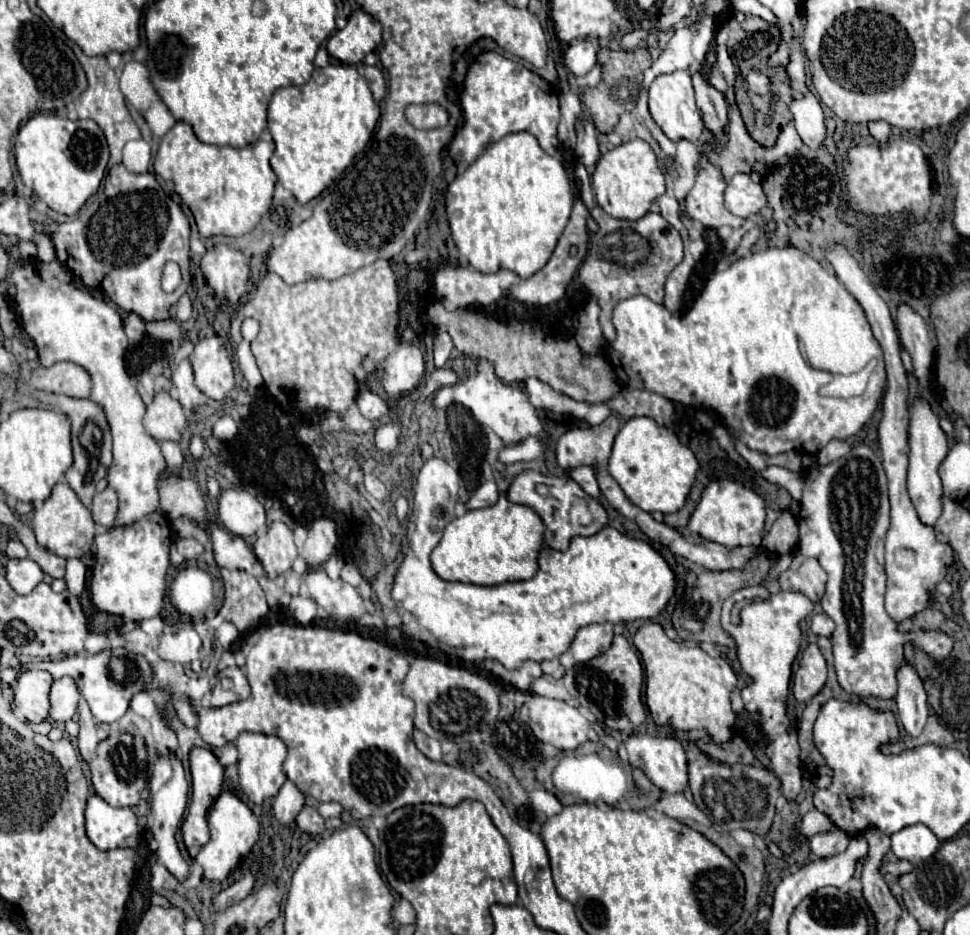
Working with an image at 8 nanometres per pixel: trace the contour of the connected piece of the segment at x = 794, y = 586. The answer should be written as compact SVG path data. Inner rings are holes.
M800 555L794 559L788 571L782 573L780 577L782 589L790 591L800 591L804 593L812 603L820 601L824 595L824 585L826 585L826 573L820 569L816 559L808 559Z

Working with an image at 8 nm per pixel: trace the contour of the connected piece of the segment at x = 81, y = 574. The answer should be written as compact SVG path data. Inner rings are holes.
M68 559L66 565L66 583L68 583L68 591L72 595L80 595L84 591L84 581L86 581L86 567L80 559Z

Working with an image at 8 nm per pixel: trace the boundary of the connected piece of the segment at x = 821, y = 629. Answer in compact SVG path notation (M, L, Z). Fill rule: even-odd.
M818 613L818 615L814 615L814 617L812 617L810 629L812 629L812 633L816 633L816 635L830 637L830 635L832 635L832 631L834 631L834 621L832 621L828 615Z

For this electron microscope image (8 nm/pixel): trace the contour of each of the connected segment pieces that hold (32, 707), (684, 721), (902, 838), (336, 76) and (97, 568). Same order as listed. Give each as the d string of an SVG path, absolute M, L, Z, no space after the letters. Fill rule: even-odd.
M24 671L16 679L14 687L14 705L16 709L32 723L48 719L48 691L52 685L52 675L48 671Z
M648 623L638 629L634 635L634 645L642 655L644 671L646 671L646 705L656 725L668 725L672 729L690 731L704 729L714 743L722 745L732 739L732 729L736 723L736 713L730 707L730 693L736 687L736 675L730 663L723 657L710 657L700 647L688 647L686 643L672 641L666 637L658 623Z
M926 825L904 827L902 831L894 833L890 839L892 839L890 851L898 859L906 859L910 863L918 863L918 861L928 859L940 845L936 835Z
M350 65L314 69L308 83L278 89L268 107L268 129L276 143L270 167L278 183L300 203L318 197L342 176L356 155L364 152L379 119L380 107L366 79Z
M150 513L130 527L110 529L96 537L96 565L92 569L90 593L100 611L122 615L132 621L150 619L160 613L166 593L168 547L172 543L172 527L160 513Z

